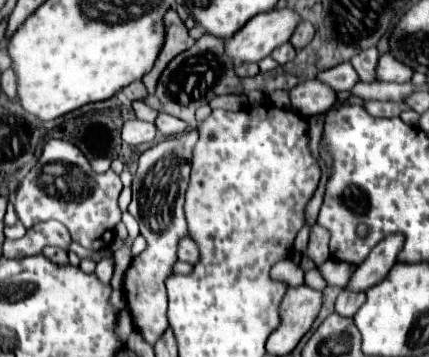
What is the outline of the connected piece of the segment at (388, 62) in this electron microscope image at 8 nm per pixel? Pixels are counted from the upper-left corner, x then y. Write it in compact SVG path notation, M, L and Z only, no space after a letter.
M390 53L382 55L376 65L376 81L396 81L406 83L412 77L412 69L398 63Z

